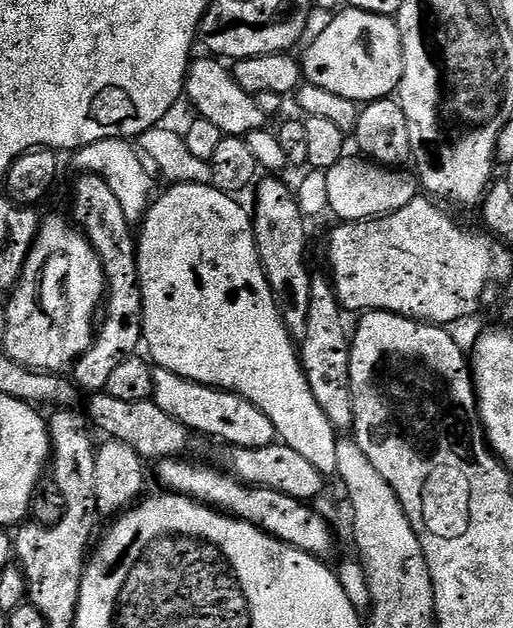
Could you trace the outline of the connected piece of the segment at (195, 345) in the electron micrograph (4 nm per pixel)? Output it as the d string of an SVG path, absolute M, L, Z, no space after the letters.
M174 183L161 195L162 192L151 202L146 218L140 224L140 234L136 239L138 245L138 280L142 290L142 341L145 350L150 350L148 352L149 358L158 367L168 369L180 377L203 383L206 387L218 387L222 391L231 391L233 395L239 395L252 401L252 405L259 407L268 417L268 421L272 421L272 425L278 430L278 439L281 442L296 449L296 453L303 455L311 463L312 469L316 469L324 477L337 476L336 445L340 435L334 430L332 421L328 421L324 409L320 409L320 405L316 403L316 397L312 395L306 371L302 367L296 340L284 325L278 302L266 280L262 262L258 259L251 212L247 208L245 211L234 200L237 198L233 194L224 192L210 183Z

